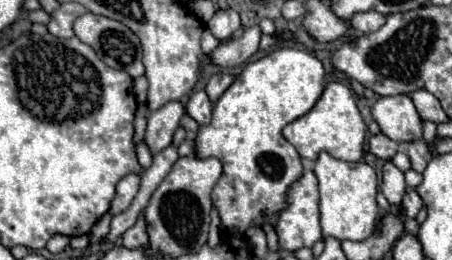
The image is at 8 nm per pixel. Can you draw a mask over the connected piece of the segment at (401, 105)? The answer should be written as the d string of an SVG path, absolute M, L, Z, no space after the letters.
M384 96L372 106L372 118L378 122L380 132L394 142L412 142L422 138L422 120L418 118L416 106L410 96Z

